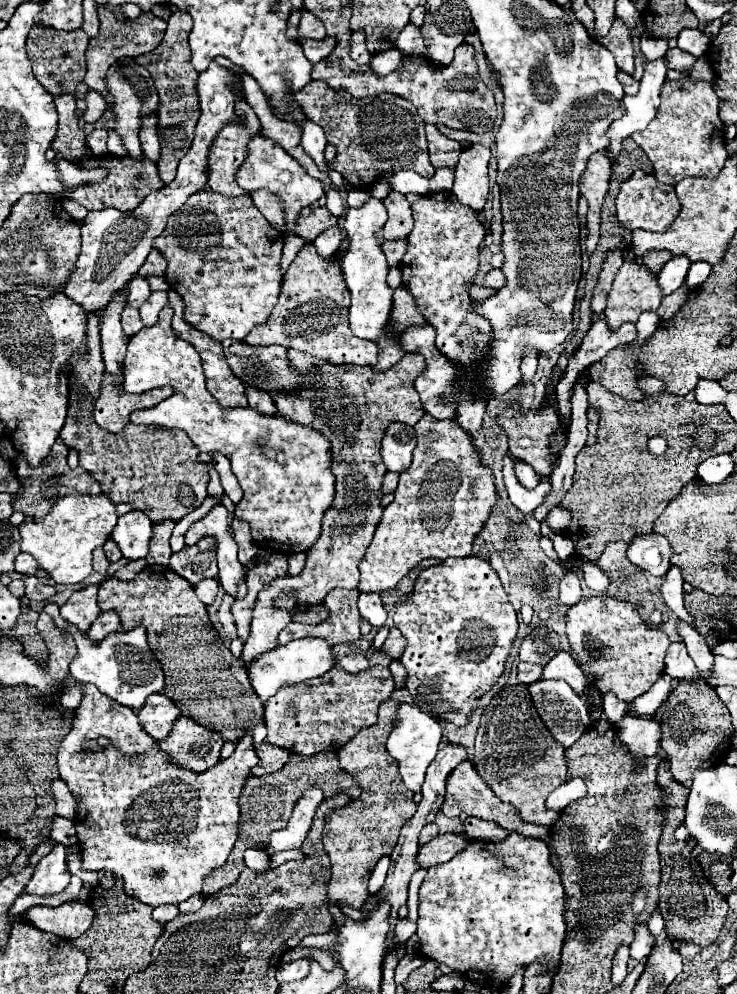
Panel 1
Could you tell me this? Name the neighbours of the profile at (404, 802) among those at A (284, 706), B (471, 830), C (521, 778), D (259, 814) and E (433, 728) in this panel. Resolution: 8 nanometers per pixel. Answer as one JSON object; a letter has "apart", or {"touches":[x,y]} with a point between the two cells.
{"A":{"touches":[365,727]},"B":"apart","C":"apart","D":{"touches":[350,777]},"E":{"touches":[392,756]}}

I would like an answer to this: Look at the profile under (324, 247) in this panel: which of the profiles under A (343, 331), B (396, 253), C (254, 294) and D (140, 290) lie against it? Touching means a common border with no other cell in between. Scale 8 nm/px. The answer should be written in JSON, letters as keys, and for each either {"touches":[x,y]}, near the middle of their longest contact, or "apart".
{"A":{"touches":[319,255]},"B":"apart","C":"apart","D":"apart"}

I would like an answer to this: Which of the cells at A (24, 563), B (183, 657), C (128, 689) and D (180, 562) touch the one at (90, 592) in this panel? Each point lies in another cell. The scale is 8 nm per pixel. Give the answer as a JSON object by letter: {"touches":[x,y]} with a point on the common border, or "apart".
{"A":"apart","B":{"touches":[97,598]},"C":{"touches":[70,622]},"D":"apart"}

